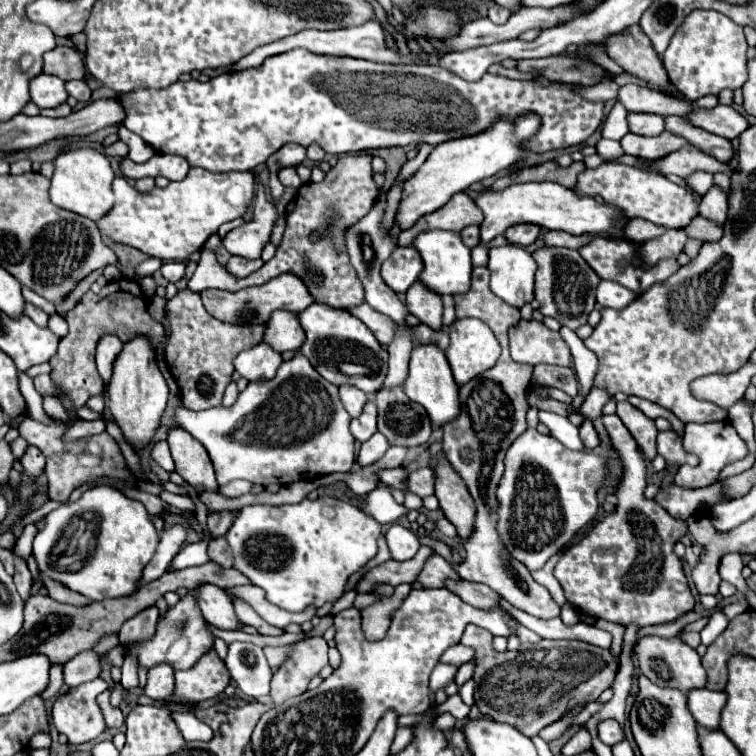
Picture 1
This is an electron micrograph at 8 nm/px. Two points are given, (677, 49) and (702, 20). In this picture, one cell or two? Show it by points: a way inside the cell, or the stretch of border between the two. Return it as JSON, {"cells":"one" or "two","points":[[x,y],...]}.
{"cells":"one","points":[[684,31]]}

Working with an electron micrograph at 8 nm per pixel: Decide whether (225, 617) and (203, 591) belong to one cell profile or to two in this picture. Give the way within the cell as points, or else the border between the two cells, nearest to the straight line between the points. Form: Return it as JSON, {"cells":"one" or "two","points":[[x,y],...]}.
{"cells":"one","points":[[221,601]]}

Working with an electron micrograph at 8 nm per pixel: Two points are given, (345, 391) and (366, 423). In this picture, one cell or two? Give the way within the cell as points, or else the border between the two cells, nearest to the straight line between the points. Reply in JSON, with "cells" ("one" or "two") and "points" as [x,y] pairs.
{"cells":"two","points":[[353,419],[356,419],[357,417],[360,417],[362,415],[364,406],[371,397]]}

